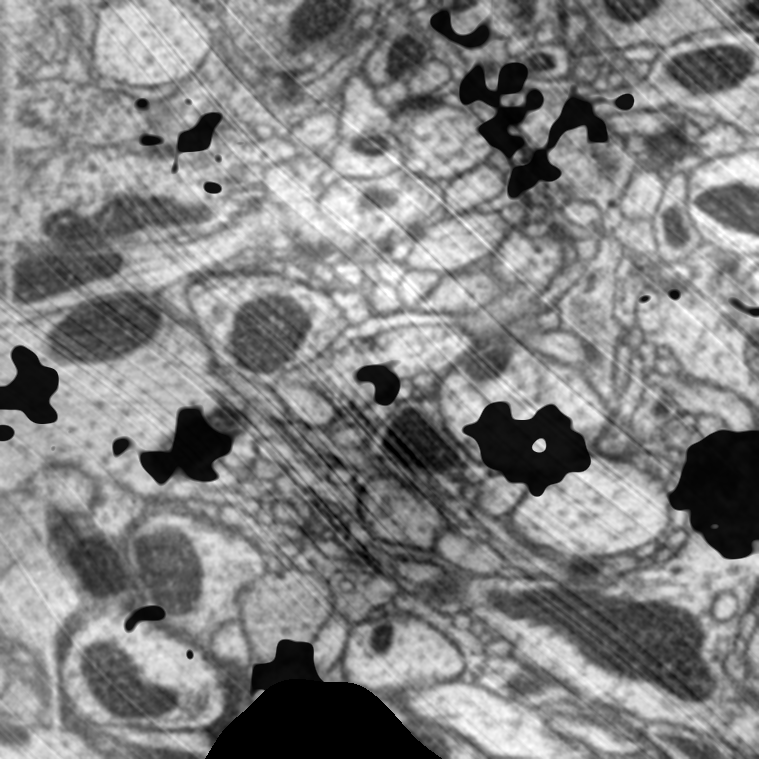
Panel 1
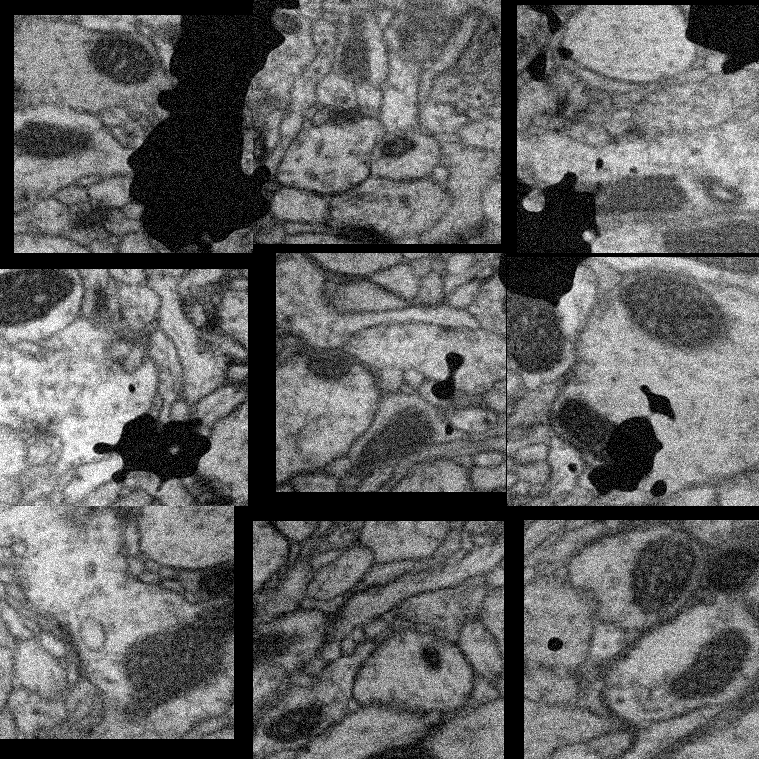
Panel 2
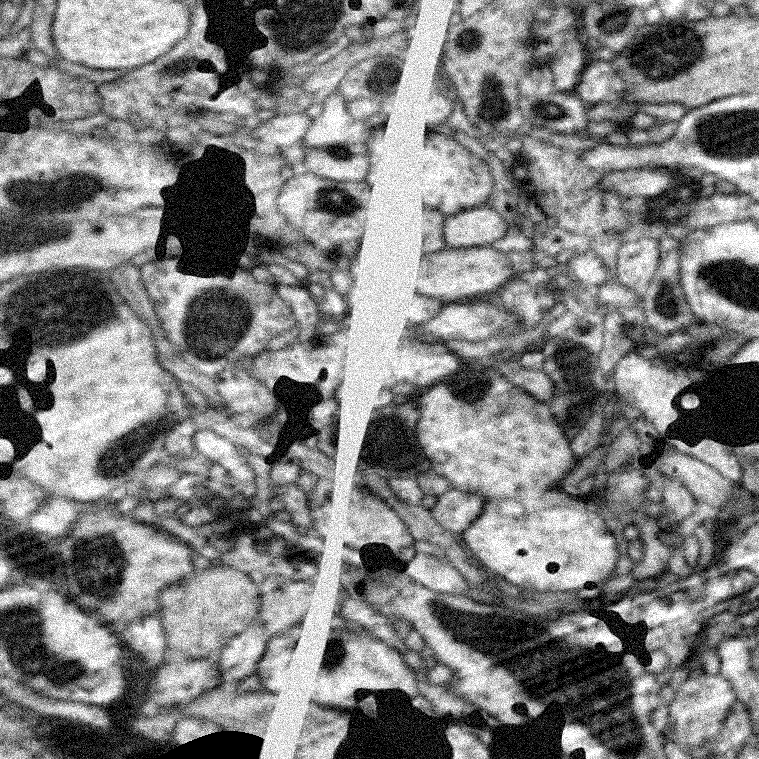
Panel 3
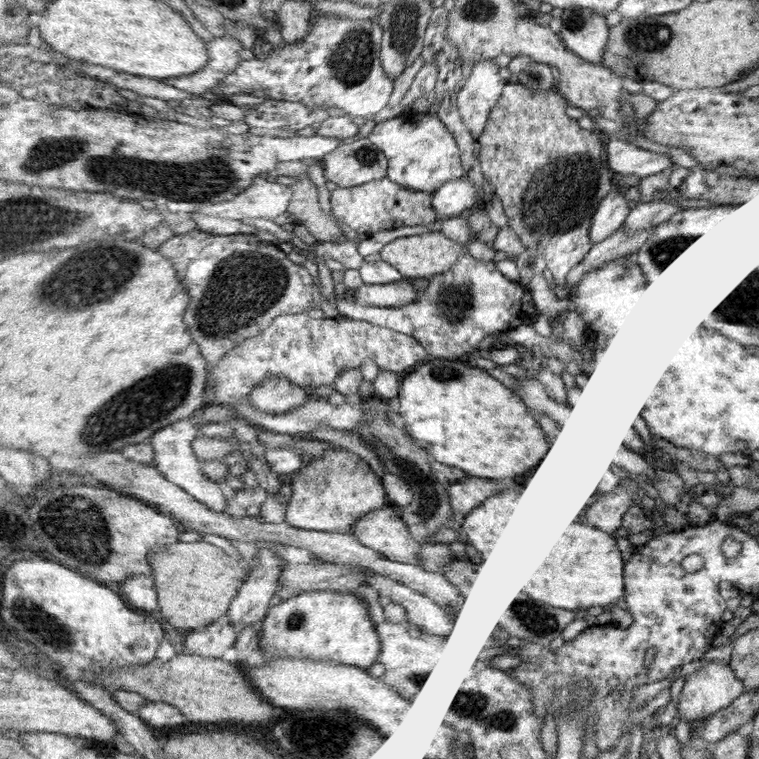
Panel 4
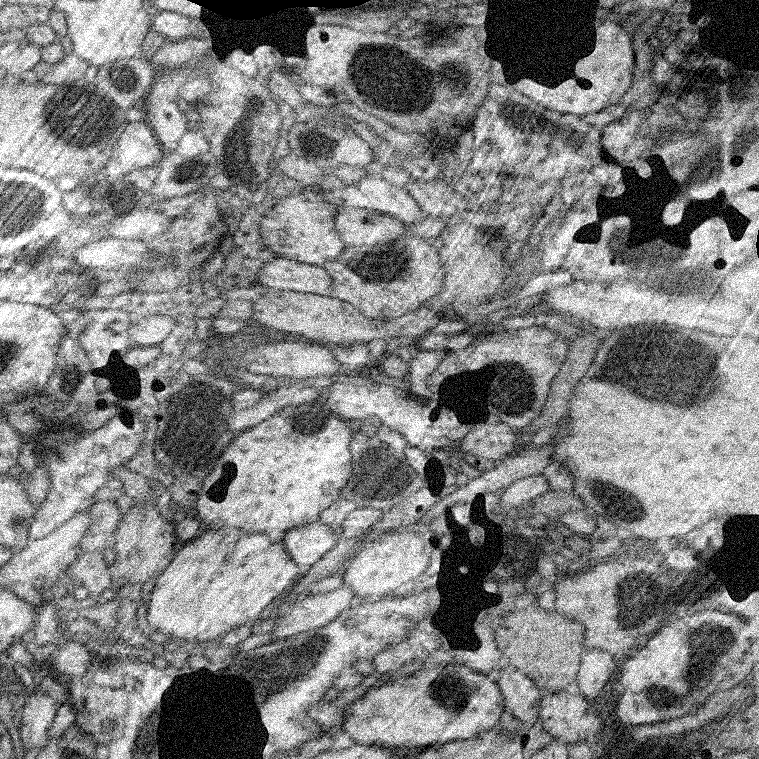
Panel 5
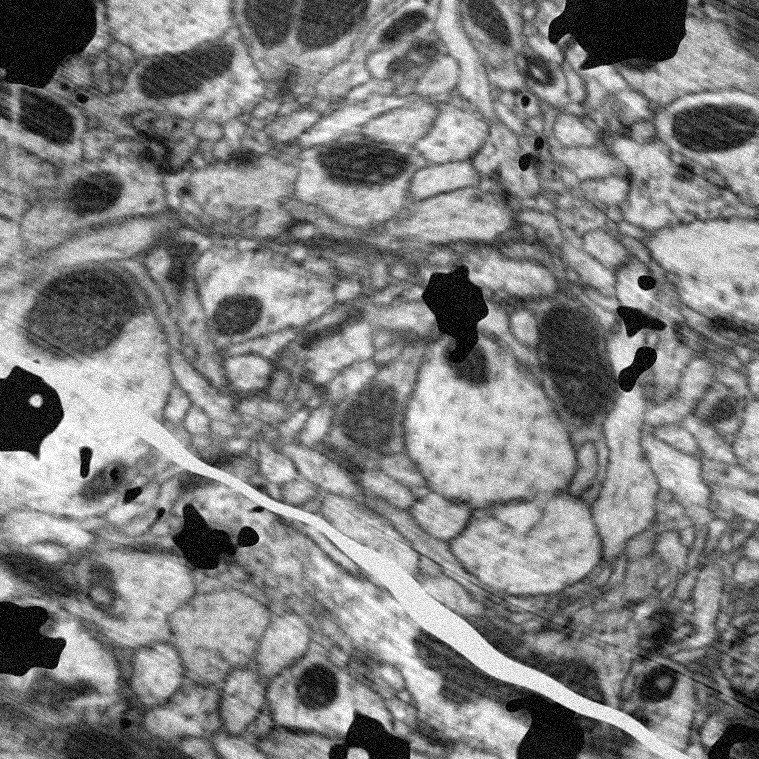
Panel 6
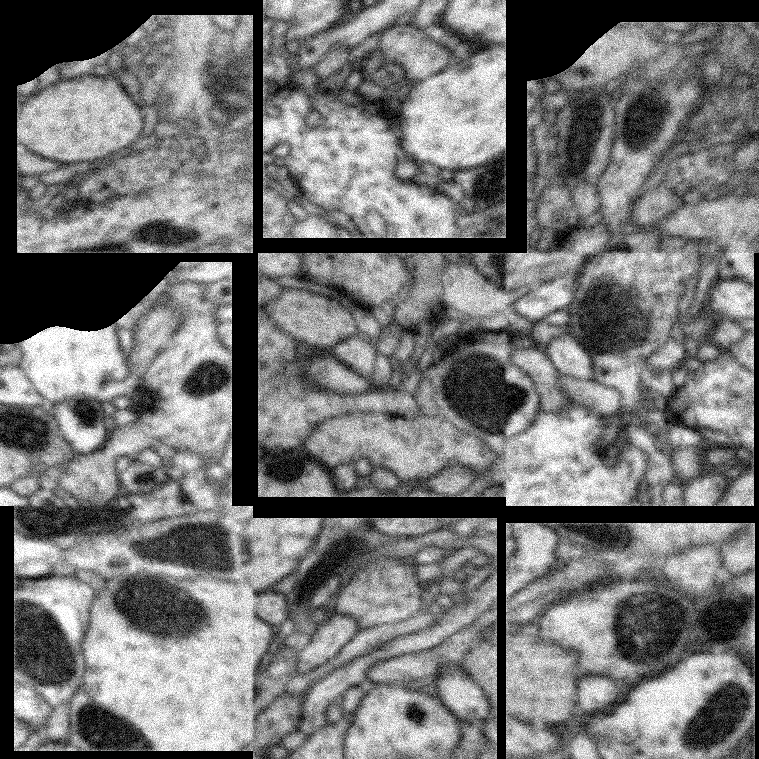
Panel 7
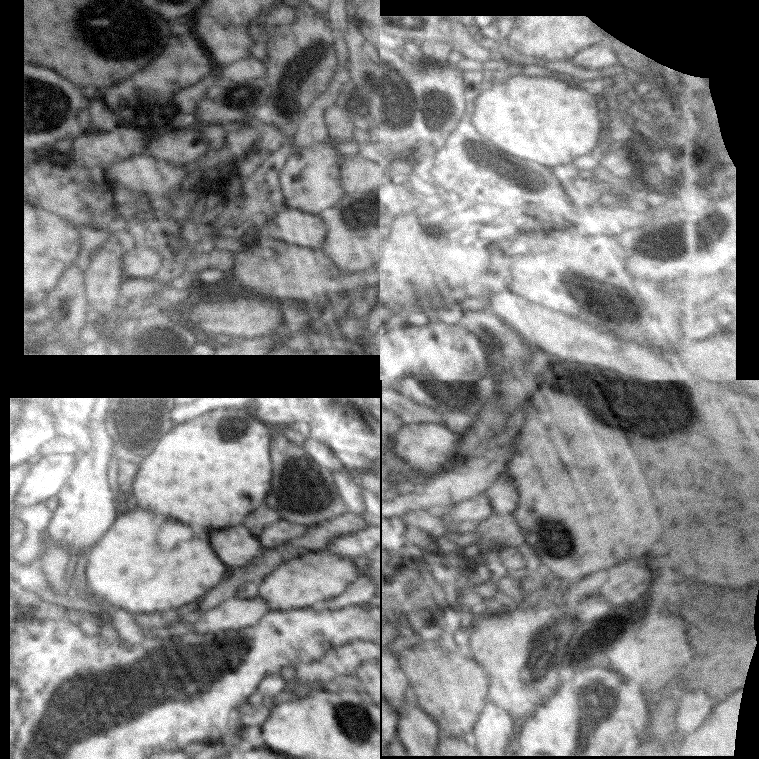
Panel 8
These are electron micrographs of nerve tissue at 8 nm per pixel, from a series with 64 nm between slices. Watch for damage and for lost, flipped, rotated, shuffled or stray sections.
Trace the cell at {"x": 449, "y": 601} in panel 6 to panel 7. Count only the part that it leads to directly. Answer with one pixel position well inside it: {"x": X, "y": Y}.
{"x": 326, "y": 641}

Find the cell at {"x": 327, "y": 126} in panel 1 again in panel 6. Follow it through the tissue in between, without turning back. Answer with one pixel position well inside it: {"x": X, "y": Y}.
{"x": 288, "y": 129}

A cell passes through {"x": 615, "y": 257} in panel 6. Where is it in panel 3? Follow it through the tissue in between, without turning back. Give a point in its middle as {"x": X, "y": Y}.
{"x": 590, "y": 269}

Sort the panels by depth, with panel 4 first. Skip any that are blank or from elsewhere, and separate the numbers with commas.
4, 7, 2, 1, 3, 5, 8, 6

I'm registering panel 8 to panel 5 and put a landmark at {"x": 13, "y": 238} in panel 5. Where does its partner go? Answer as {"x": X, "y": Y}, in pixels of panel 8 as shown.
{"x": 36, "y": 137}

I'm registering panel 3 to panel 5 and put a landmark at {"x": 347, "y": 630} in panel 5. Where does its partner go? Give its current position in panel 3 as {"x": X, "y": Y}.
{"x": 409, "y": 595}

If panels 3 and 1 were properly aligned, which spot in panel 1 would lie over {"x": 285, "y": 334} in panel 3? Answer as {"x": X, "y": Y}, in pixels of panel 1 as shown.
{"x": 340, "y": 338}

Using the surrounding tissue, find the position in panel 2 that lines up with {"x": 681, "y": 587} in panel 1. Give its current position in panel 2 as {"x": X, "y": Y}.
{"x": 134, "y": 612}

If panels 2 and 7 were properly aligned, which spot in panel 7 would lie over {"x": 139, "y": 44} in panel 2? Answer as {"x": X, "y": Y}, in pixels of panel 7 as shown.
{"x": 39, "y": 413}

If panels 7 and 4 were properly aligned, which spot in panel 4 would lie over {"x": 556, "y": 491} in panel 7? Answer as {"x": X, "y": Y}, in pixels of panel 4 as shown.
{"x": 695, "y": 407}

